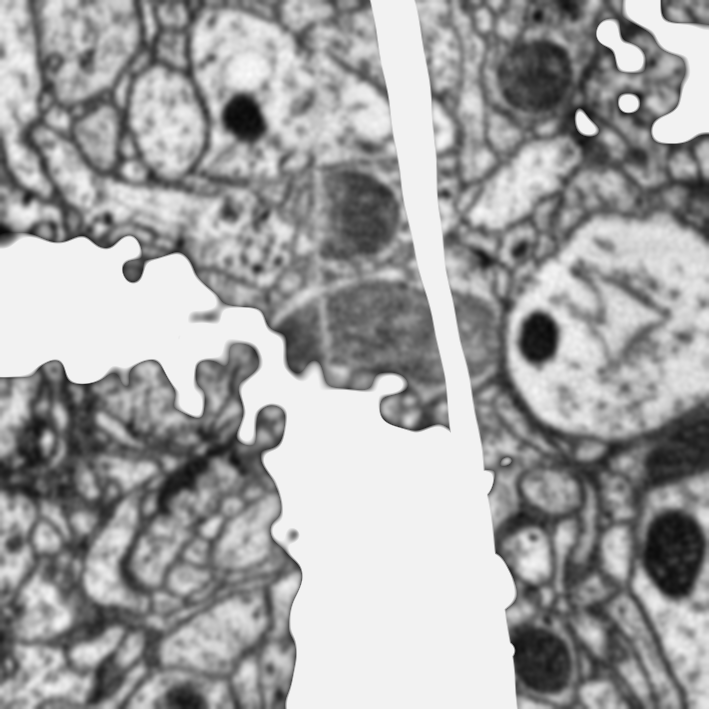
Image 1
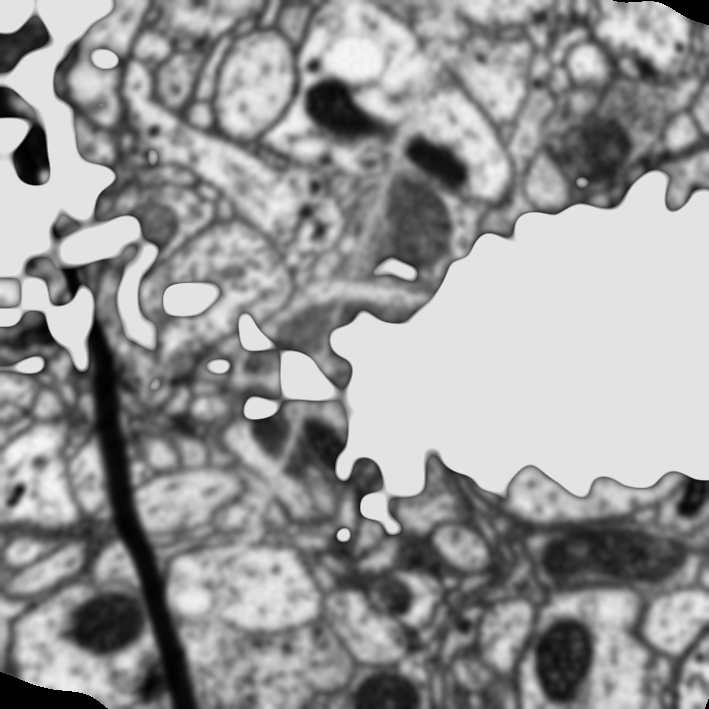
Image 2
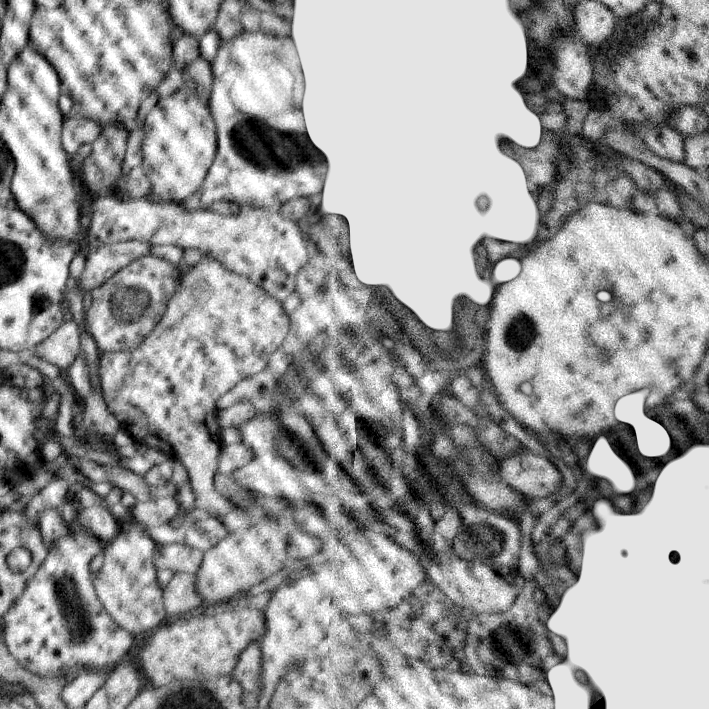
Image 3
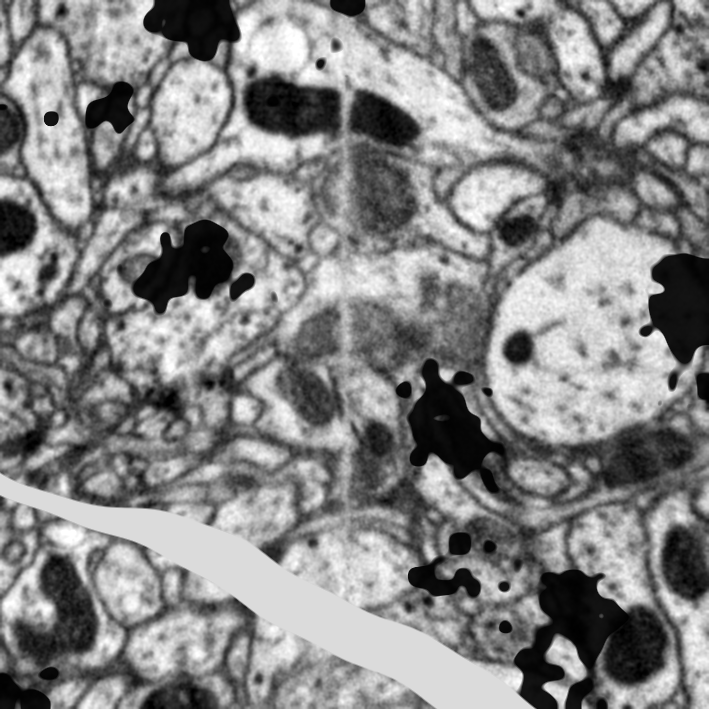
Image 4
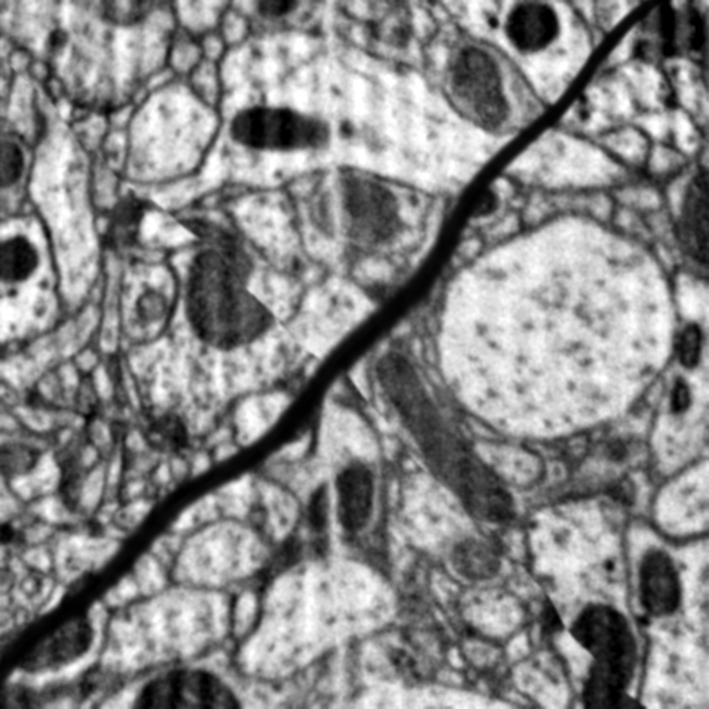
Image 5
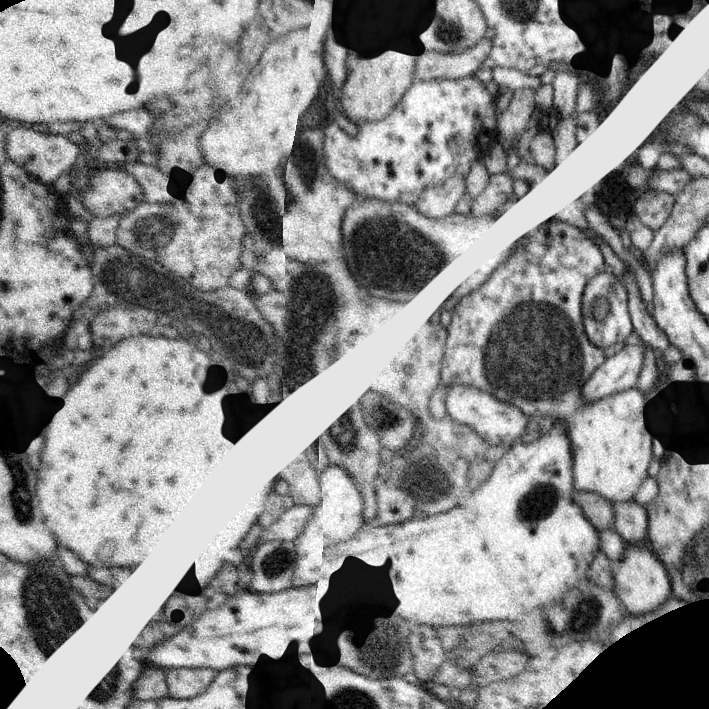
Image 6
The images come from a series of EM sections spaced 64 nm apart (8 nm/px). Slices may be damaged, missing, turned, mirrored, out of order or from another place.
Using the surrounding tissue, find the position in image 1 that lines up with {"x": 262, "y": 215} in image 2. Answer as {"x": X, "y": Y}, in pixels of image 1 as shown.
{"x": 215, "y": 246}

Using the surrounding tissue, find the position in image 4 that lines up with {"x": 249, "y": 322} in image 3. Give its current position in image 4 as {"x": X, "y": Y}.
{"x": 261, "y": 285}

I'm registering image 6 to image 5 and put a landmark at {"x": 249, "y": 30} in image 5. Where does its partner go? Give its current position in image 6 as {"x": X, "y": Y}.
{"x": 595, "y": 586}

